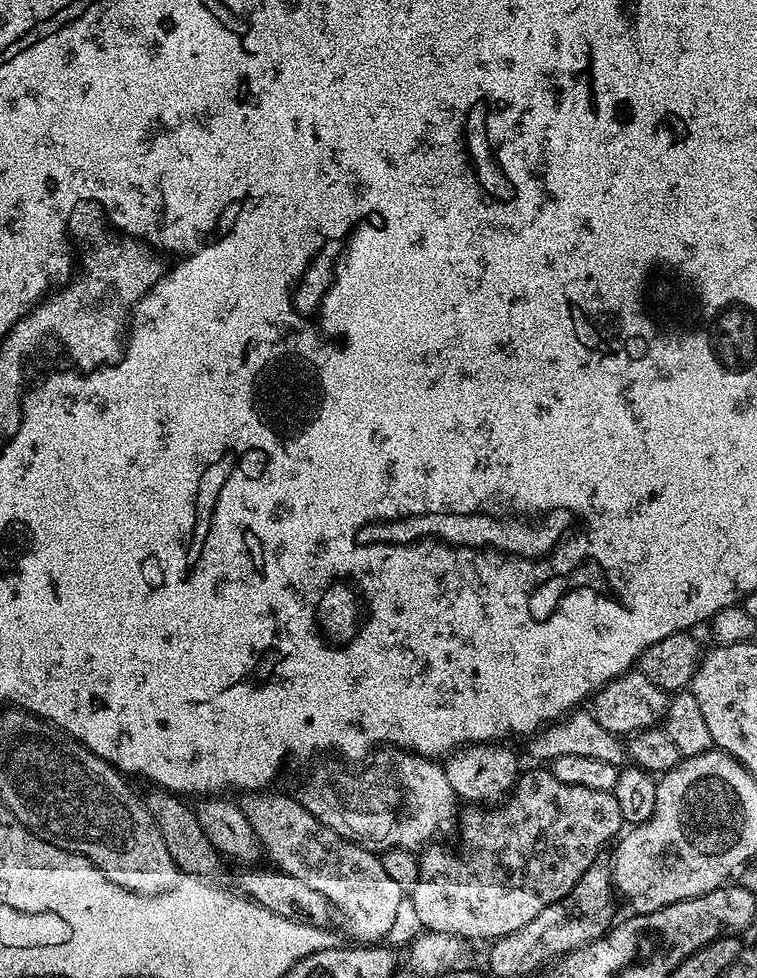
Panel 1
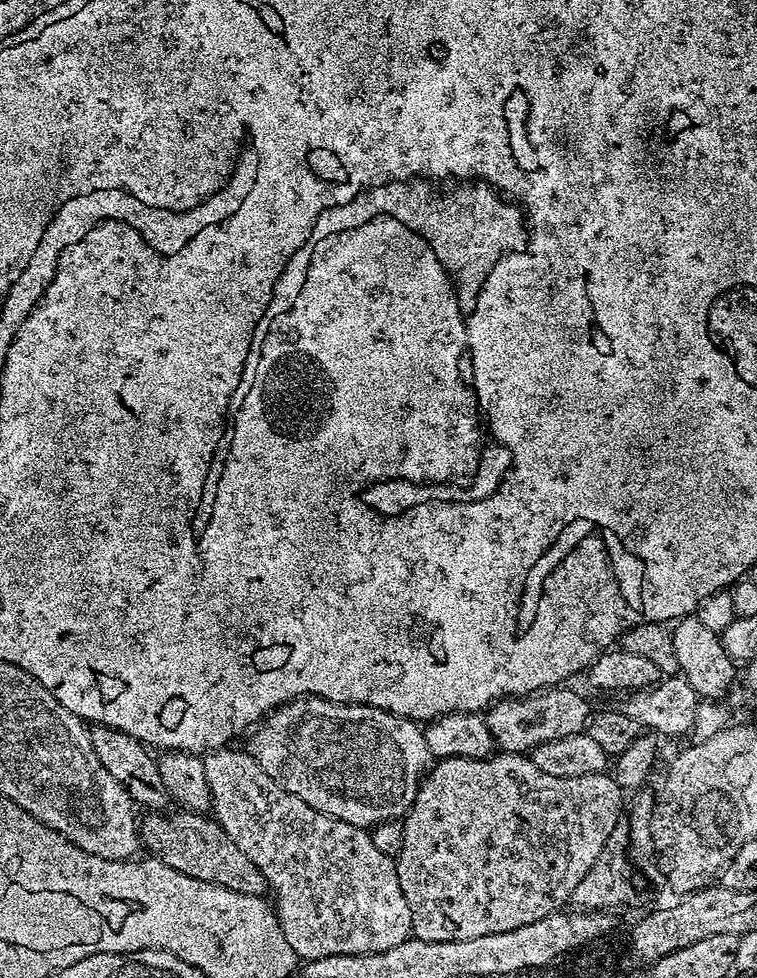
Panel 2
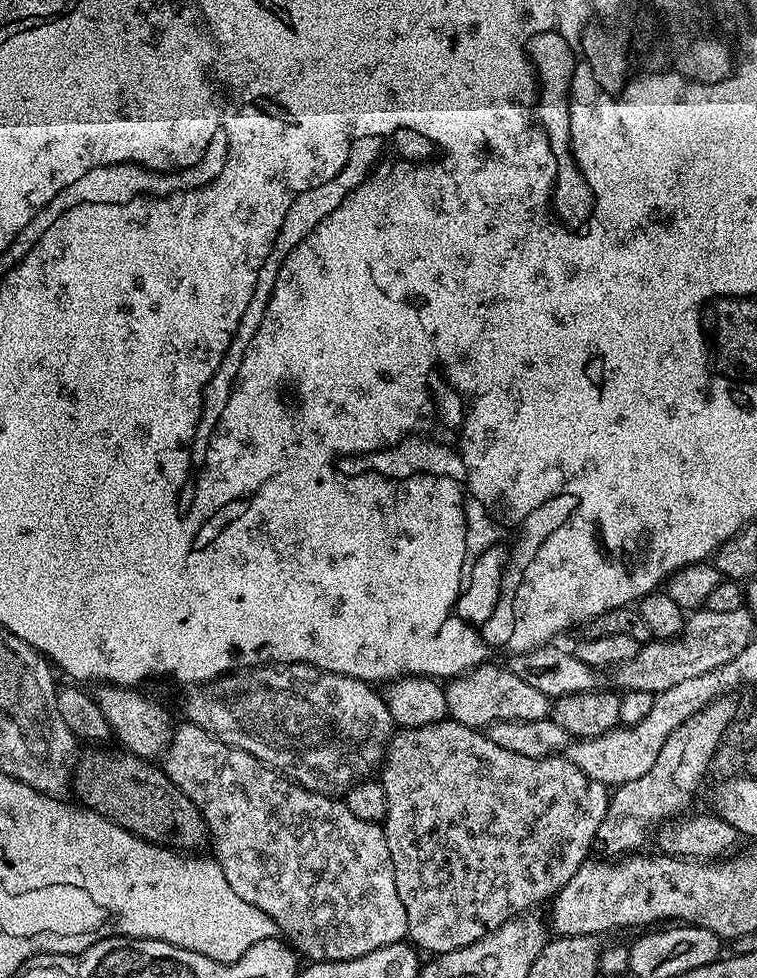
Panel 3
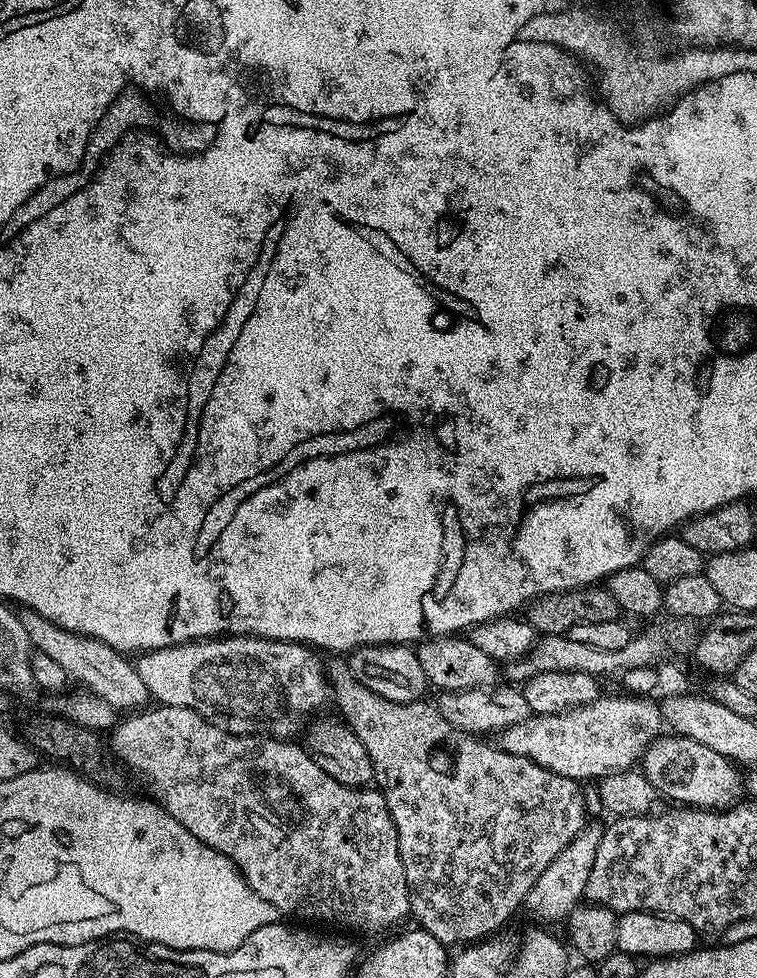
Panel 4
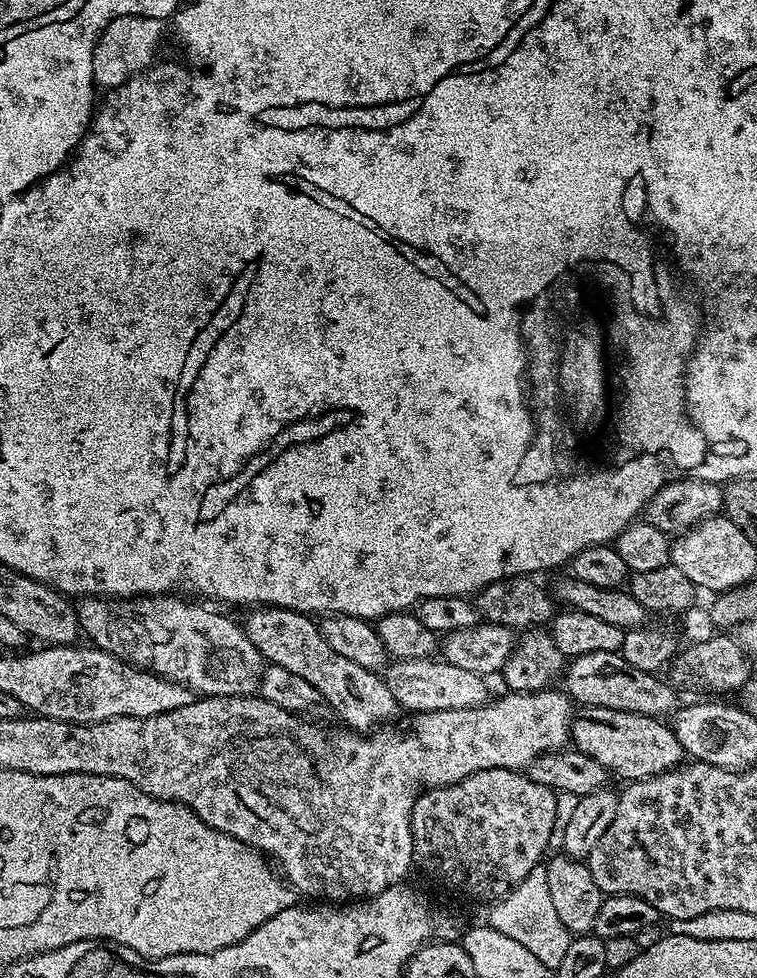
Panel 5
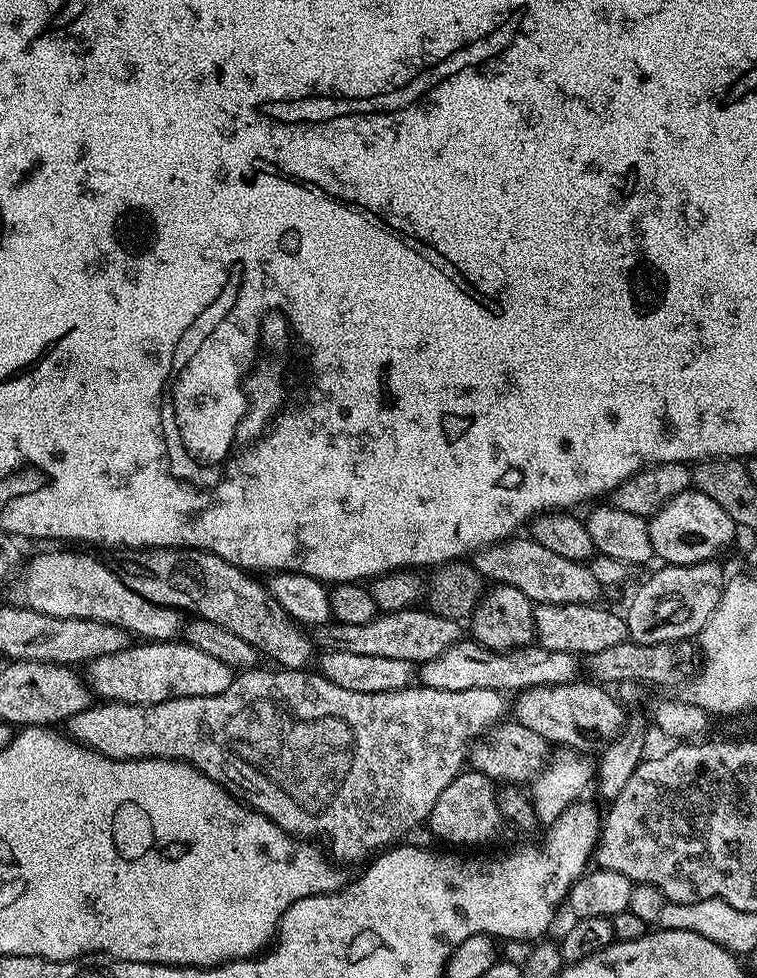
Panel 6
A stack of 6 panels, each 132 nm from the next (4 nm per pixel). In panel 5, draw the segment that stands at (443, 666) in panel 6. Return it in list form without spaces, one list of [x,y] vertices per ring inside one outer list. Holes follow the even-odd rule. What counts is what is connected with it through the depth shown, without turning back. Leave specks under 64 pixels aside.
[[[619,652],[582,654],[567,661],[562,673],[562,691],[569,700],[584,708],[622,710],[664,718],[675,713],[678,708],[677,689],[667,679],[664,681],[660,678],[646,670],[634,670],[634,666],[630,666],[630,662],[626,662],[626,658]]]

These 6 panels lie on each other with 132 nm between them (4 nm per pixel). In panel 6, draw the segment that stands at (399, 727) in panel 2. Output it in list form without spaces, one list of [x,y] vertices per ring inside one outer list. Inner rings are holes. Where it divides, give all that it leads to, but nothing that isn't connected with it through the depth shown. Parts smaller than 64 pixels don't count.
[[[40,552],[28,564],[28,573],[20,580],[21,605],[33,608],[35,612],[50,614],[54,618],[86,618],[94,622],[106,622],[118,626],[124,632],[144,642],[172,642],[181,635],[181,613],[175,608],[163,608],[154,602],[146,602],[130,586],[120,581],[119,575],[92,556],[80,552]]]

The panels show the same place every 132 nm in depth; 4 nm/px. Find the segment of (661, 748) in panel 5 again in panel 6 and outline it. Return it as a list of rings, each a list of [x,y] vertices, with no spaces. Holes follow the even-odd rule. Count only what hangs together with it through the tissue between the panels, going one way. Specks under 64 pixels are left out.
[[[596,682],[580,683],[524,689],[515,697],[514,719],[529,730],[534,730],[534,734],[552,746],[563,746],[568,750],[589,750],[611,744],[626,727],[625,706],[607,687]]]

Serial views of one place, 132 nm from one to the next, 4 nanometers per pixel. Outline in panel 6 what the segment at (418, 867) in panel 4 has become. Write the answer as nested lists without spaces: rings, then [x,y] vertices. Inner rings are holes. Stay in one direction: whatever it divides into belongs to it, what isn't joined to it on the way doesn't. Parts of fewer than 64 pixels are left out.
[[[137,548],[131,554],[124,554],[124,556],[120,560],[120,568],[118,567],[118,575],[120,577],[120,581],[126,586],[130,586],[130,590],[134,590],[134,594],[138,594],[142,598],[146,598],[146,602],[154,602],[158,606],[162,606],[163,608],[175,608],[177,610],[183,610],[185,613],[191,614],[193,617],[209,620],[210,622],[214,622],[218,626],[222,626],[226,630],[230,630],[230,634],[238,634],[238,638],[242,638],[246,642],[250,642],[250,646],[254,646],[256,648],[257,653],[269,656],[272,660],[277,660],[279,667],[284,670],[304,670],[309,667],[308,664],[313,663],[314,660],[314,652],[312,656],[312,648],[314,649],[313,641],[310,639],[309,633],[308,636],[303,627],[297,624],[295,620],[292,619],[291,616],[286,614],[286,610],[282,605],[276,601],[274,597],[269,594],[267,587],[263,583],[260,584],[255,575],[249,574],[244,571],[242,568],[235,568],[230,562],[226,562],[222,558],[218,558],[213,552],[197,552],[191,548]],[[461,774],[457,776],[455,782],[450,786],[446,786],[446,790],[442,790],[442,794],[438,798],[438,802],[432,807],[432,812],[428,815],[427,827],[432,827],[432,832],[440,840],[445,840],[445,845],[456,846],[452,844],[484,844],[487,840],[492,840],[496,836],[496,831],[502,825],[502,817],[498,810],[498,802],[496,801],[497,785],[490,777],[483,774]]]

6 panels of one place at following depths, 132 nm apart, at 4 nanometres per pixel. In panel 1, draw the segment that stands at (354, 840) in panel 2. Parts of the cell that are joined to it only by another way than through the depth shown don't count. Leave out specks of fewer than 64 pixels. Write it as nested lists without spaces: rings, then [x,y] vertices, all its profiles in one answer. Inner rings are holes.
[[[252,790],[242,800],[242,807],[254,834],[260,840],[261,849],[271,863],[286,874],[306,882],[332,903],[344,928],[356,942],[380,942],[394,926],[398,906],[406,899],[405,889],[400,887],[382,866],[380,856],[363,844],[340,839],[299,799],[291,800],[273,790]]]

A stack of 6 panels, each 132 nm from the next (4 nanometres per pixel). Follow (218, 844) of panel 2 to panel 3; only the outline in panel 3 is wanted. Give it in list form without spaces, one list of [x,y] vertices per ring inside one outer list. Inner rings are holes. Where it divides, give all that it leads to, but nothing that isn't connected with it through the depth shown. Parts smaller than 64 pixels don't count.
[[[88,746],[79,753],[72,783],[80,795],[79,803],[151,844],[163,844],[185,854],[203,849],[200,847],[209,843],[206,822],[198,806],[170,782],[163,767],[133,752],[108,747],[112,746]]]

